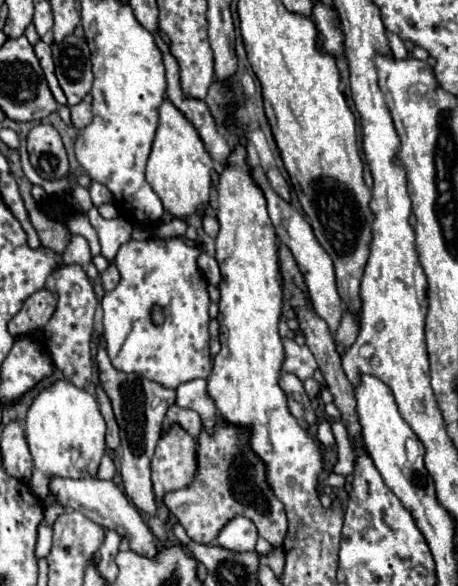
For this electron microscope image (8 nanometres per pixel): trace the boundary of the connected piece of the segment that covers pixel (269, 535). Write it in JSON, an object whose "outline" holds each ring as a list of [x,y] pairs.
{"outline":[[[218,421],[214,435],[208,435],[206,431],[200,433],[196,453],[198,471],[192,485],[164,497],[166,507],[186,529],[188,537],[196,543],[212,543],[228,519],[244,515],[256,525],[260,537],[270,545],[280,547],[288,529],[288,519],[282,503],[272,495],[268,483],[264,483],[264,463],[248,451],[248,431],[242,427],[224,427],[224,423]]]}

